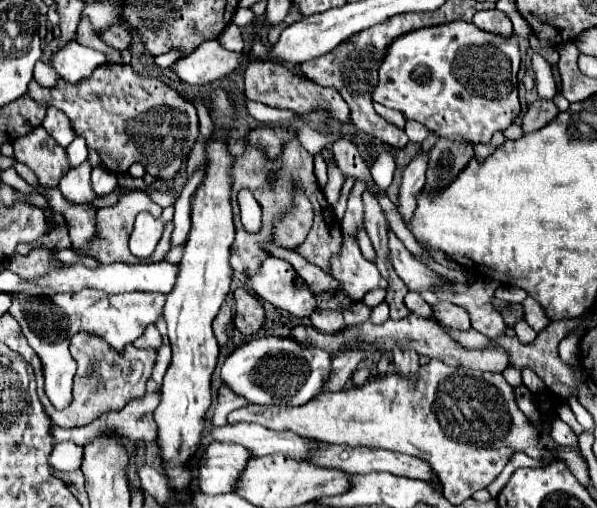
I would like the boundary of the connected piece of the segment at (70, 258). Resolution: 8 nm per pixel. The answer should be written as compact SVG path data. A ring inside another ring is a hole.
M67 248L67 250L61 250L61 252L55 252L53 256L57 256L57 260L59 260L59 262L65 262L65 264L73 264L73 262L87 264L87 266L97 266L97 264L101 264L101 262L97 262L97 260L95 260L95 258L91 258L91 256L75 254L75 252L71 252L69 248Z

